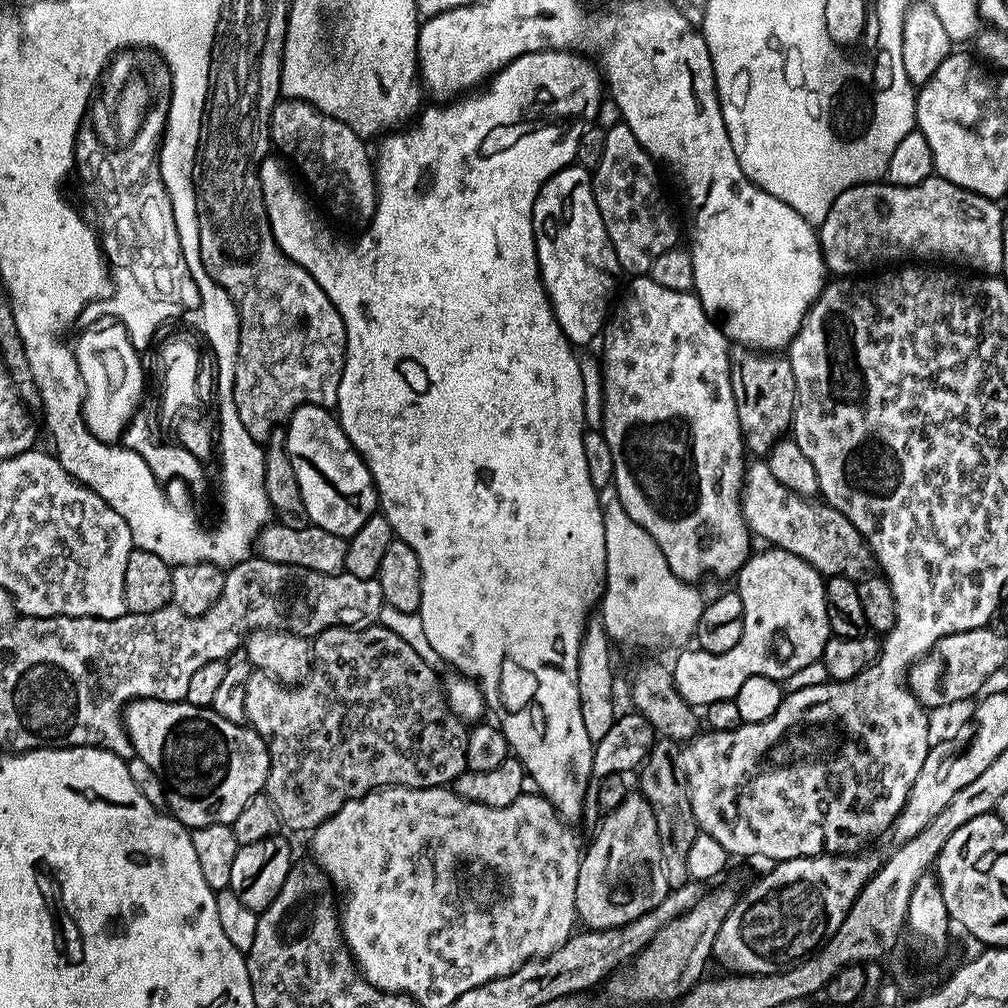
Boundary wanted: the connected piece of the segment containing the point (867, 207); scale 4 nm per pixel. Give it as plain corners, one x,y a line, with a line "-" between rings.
935,174
918,182
918,186
894,186
887,182
859,184
838,194
834,206
830,206
830,214
826,214
826,222
818,225
824,267
833,277
848,278
859,273
856,272
859,268
875,269
872,267
883,260
943,262
976,274
999,276
1005,271
1004,212
1000,207
997,201
974,194
962,186
954,186
954,182

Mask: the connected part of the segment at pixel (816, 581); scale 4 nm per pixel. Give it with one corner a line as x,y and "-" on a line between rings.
771,546
749,556
748,561
740,567
734,577
734,591
742,598
744,625
742,638
738,638
738,646
726,650
726,654
710,654
699,650
684,652
671,665
672,684
682,694
687,704
703,706
710,702
735,700
738,690
742,690
746,678
761,676
783,682
802,670
802,666
810,666
810,662
821,659
823,648
832,636
832,627
828,621
826,610
826,594
824,593
825,577
809,566
805,560
790,554
781,548

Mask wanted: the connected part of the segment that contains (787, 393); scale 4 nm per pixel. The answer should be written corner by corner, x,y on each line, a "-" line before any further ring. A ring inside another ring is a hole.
743,346
733,347
731,354
730,378
734,386
734,402
738,406
738,422
744,435
744,447
753,457
764,458
777,442
785,439
792,427
792,415
796,409
794,370
784,354

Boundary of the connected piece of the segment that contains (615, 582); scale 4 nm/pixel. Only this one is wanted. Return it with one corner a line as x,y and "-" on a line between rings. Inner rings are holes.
615,487
599,489
600,509
602,510
602,530
606,530
606,582
604,597
598,605
598,619
604,623
606,634
613,645
640,644
643,640
669,640
672,644
684,644
693,639
698,626
698,618
702,614
706,600
700,597
695,583
678,578
674,570
670,570
670,562
666,562
666,554
662,554
658,542
622,510
622,502
618,498

